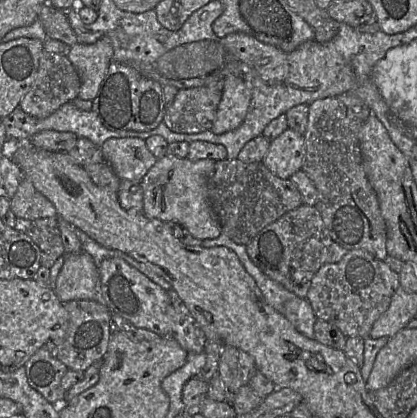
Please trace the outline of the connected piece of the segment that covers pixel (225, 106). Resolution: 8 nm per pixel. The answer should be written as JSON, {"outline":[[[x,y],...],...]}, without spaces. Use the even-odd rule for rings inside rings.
{"outline":[[[228,75],[210,131],[223,134],[238,128],[246,117],[250,102],[251,88],[246,81],[238,75]]]}

